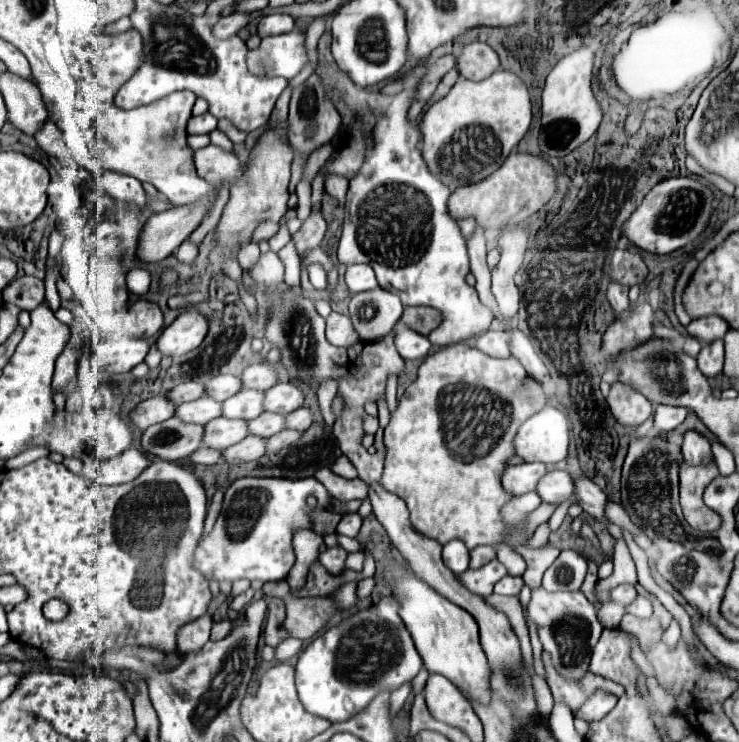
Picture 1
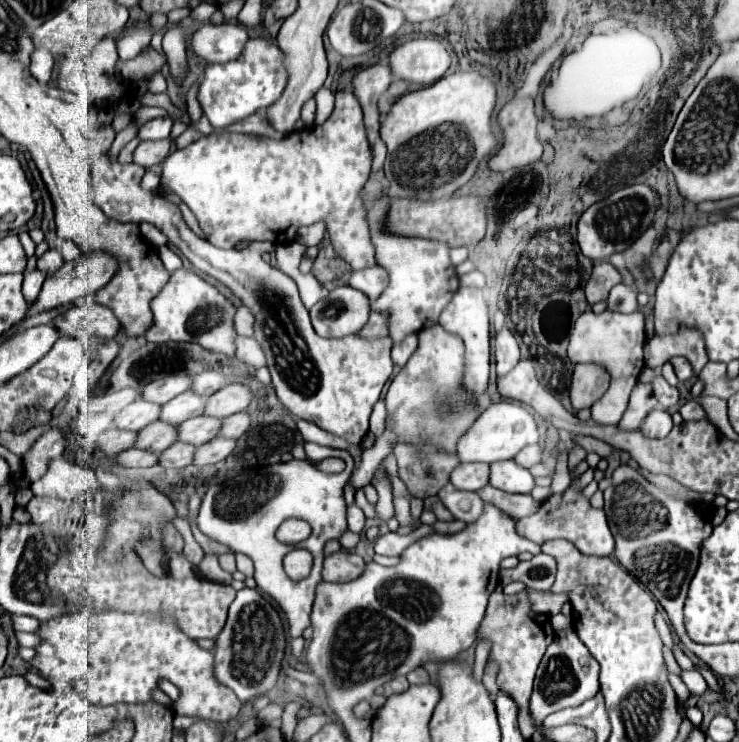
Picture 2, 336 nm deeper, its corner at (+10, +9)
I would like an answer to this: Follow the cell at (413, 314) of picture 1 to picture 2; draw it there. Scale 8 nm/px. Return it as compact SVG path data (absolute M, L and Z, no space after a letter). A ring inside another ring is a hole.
M372 311L368 323L358 331L358 335L360 335L360 337L366 337L366 339L378 339L378 337L388 335L386 315L382 315L382 313L378 313L378 311Z

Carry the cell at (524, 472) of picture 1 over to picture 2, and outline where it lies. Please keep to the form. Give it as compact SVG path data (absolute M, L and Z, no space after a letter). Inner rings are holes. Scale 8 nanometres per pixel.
M460 463L450 473L450 483L456 489L478 491L480 487L488 485L488 475L490 475L490 469L486 463Z

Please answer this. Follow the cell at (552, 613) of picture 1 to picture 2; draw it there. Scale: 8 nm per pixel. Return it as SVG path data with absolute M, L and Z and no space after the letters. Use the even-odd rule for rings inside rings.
M566 629L558 633L554 643L546 649L534 679L534 691L530 695L532 723L540 725L546 719L546 715L568 707L578 707L580 703L592 699L598 693L598 673L600 673L600 665L590 655L590 651L580 643L574 629Z

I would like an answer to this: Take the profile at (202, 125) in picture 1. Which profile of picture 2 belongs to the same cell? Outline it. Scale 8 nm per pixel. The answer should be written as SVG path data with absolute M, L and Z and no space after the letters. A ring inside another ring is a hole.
M168 117L150 119L138 129L138 139L142 139L142 141L166 139L166 137L170 137L170 127L172 127L172 119L168 119Z

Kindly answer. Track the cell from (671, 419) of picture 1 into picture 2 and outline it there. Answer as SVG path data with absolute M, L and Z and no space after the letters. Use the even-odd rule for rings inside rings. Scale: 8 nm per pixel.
M638 383L630 395L630 403L628 409L624 413L624 417L620 419L618 427L624 431L632 431L632 429L640 429L644 417L658 407L658 401L652 393L652 385L648 383Z

